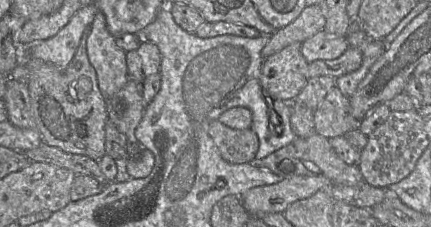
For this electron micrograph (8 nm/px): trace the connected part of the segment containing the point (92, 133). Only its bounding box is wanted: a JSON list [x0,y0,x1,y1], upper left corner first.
[26,26,108,161]

